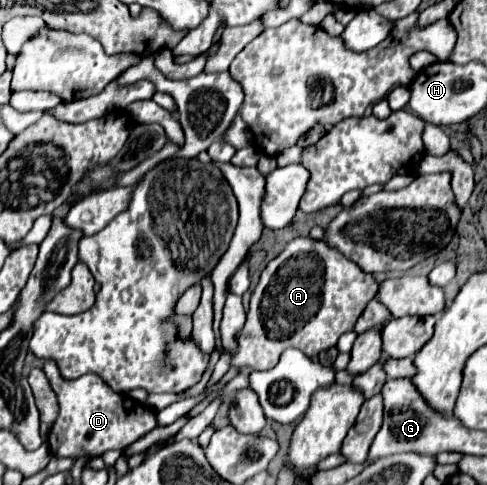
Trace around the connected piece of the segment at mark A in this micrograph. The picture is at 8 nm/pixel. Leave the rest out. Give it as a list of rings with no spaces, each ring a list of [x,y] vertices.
[[[296,238],[274,260],[266,264],[258,286],[250,296],[246,324],[236,334],[236,350],[224,350],[214,366],[208,386],[216,384],[228,368],[270,370],[278,364],[286,348],[298,348],[308,358],[336,346],[344,332],[350,332],[364,312],[368,300],[378,292],[374,276],[362,272],[354,262],[348,262],[338,250],[332,250],[324,240]]]

